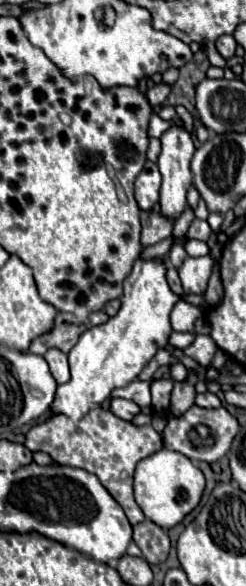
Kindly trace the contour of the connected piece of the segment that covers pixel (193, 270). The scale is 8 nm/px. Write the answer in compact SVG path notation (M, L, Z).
M210 253L204 257L186 257L182 267L178 269L184 291L204 295L214 265L216 265L216 259Z

